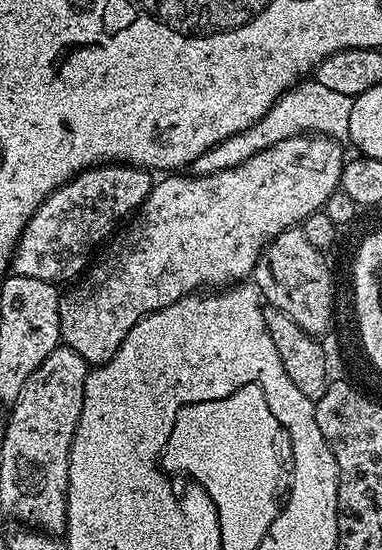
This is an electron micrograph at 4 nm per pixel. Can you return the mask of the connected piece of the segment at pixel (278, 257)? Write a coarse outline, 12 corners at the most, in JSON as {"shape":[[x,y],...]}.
{"shape":[[289,228],[252,273],[263,301],[322,338],[336,277],[323,249]]}

